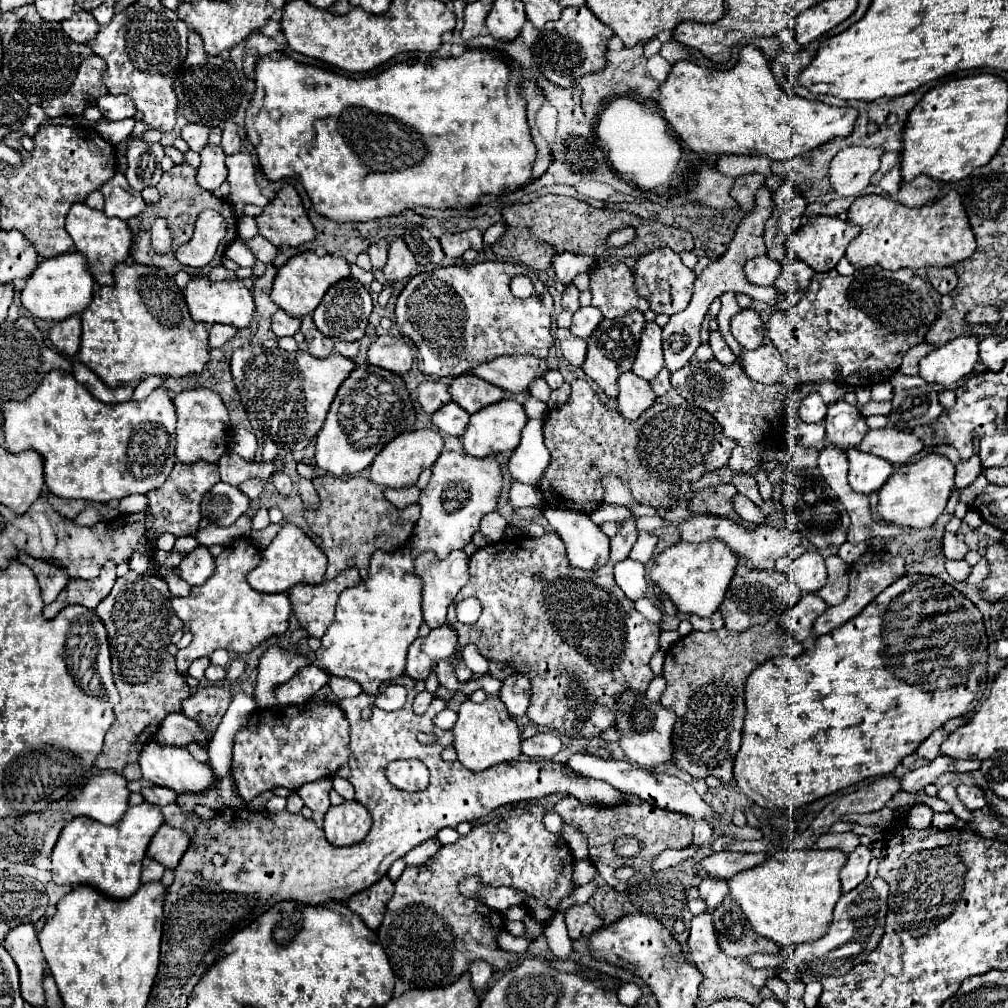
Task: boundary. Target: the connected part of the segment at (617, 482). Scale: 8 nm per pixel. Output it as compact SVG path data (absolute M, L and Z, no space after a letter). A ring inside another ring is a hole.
M603 475L601 483L603 483L603 491L605 491L605 495L603 495L603 503L607 503L607 505L621 505L621 507L627 507L635 517L657 515L655 509L645 507L643 503L637 503L637 501L633 499L631 489L629 489L629 485L627 485L623 479L619 479L619 477L615 477L615 475Z

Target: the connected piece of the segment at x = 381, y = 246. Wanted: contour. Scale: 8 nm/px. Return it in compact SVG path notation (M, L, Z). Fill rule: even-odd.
M381 239L379 243L375 243L375 245L371 245L367 249L367 253L369 253L371 263L373 263L375 269L383 269L383 265L387 261L387 247L389 247L389 243L385 239Z

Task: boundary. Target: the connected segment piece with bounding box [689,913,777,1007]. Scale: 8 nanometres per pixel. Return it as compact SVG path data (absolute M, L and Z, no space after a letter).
M711 913L695 915L691 919L691 927L689 927L689 959L695 963L695 967L699 967L701 975L703 975L703 981L699 985L699 999L705 1005L709 1005L713 1001L721 1001L721 999L741 999L741 1001L751 1003L753 1007L759 1007L759 1003L763 1001L761 995L759 995L759 989L765 985L767 979L777 977L777 969L753 969L747 959L727 957L721 951L719 943L717 943Z

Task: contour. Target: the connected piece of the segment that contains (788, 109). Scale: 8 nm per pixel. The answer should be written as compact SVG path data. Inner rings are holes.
M753 45L741 49L737 65L729 71L707 69L689 61L675 63L665 83L659 87L659 107L675 135L685 141L691 151L709 155L765 155L773 161L793 159L835 137L847 137L857 119L857 111L851 107L829 107L821 101L809 101L785 93L773 79L763 51Z

